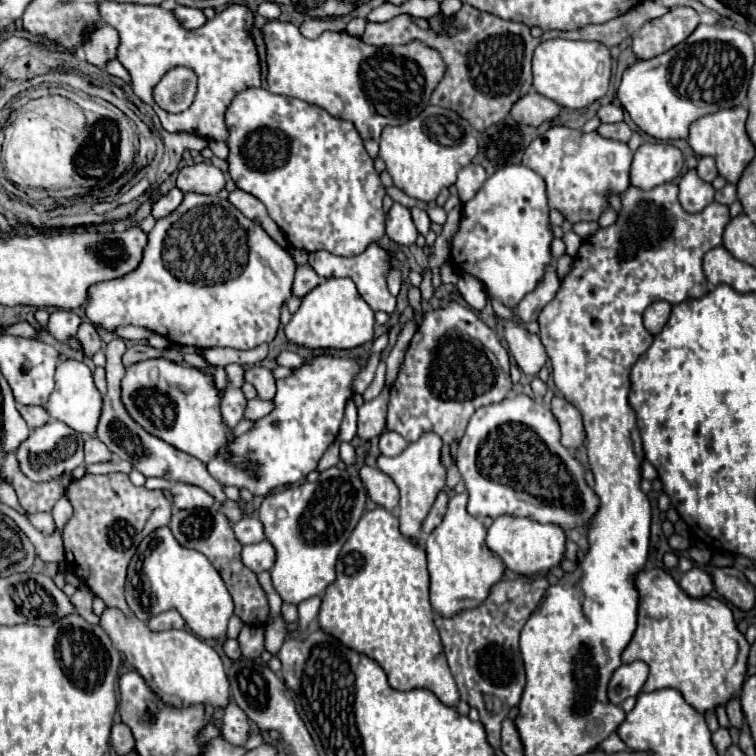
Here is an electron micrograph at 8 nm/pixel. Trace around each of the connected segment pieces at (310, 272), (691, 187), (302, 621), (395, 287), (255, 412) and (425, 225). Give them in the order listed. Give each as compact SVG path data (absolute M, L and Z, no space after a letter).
M309 264L297 266L295 282L293 282L293 294L297 294L297 296L305 296L305 294L311 292L317 284L319 284L319 276L317 276L317 272L315 272Z
M695 170L685 172L685 176L679 182L679 202L689 214L697 214L705 206L709 206L713 202L713 194L713 186L703 182Z
M315 596L315 598L309 598L309 600L305 600L305 602L301 602L299 604L299 638L303 640L305 636L305 630L307 630L307 626L309 626L309 622L311 620L315 620L315 616L317 616L317 612L319 612L319 606L321 606L321 598L319 596Z
M392 268L387 277L389 291L394 297L399 295L402 285L402 273L399 268Z
M249 400L247 410L245 410L245 418L249 420L261 420L267 414L271 414L275 408L273 400Z
M411 208L411 214L413 214L413 222L419 230L419 234L427 234L429 232L429 226L431 226L431 220L427 216L427 210L425 208Z

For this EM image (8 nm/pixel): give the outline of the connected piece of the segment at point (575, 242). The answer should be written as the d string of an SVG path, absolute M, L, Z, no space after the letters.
M567 232L567 234L563 236L563 240L565 240L565 244L567 244L567 254L569 254L571 258L575 258L583 240L581 240L575 232Z

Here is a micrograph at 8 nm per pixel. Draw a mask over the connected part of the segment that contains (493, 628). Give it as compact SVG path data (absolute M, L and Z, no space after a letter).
M519 576L515 580L505 580L495 584L487 600L477 608L465 610L453 618L441 618L441 616L435 618L435 626L441 634L445 656L447 656L451 674L457 682L461 700L465 700L469 706L479 710L479 718L485 726L487 740L495 750L499 750L501 746L501 724L507 718L509 710L519 704L523 696L523 688L525 688L525 670L523 670L523 660L519 652L519 632L529 620L529 616L533 614L533 610L539 606L547 586L549 582L545 576L535 576L533 580L527 580L527 576Z

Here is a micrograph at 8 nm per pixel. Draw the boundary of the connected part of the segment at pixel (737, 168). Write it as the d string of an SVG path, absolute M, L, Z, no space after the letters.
M727 108L725 112L715 112L709 116L703 116L691 126L689 132L689 146L697 156L711 156L717 162L719 176L723 176L727 182L737 184L743 170L749 166L749 162L755 158L755 148L745 132L747 122L747 110L745 108Z

